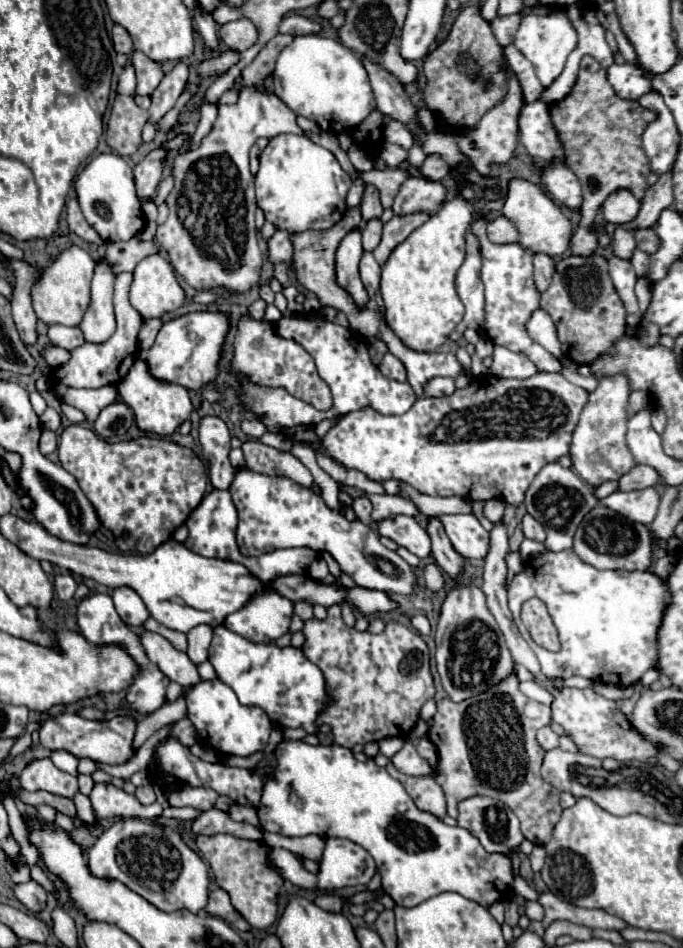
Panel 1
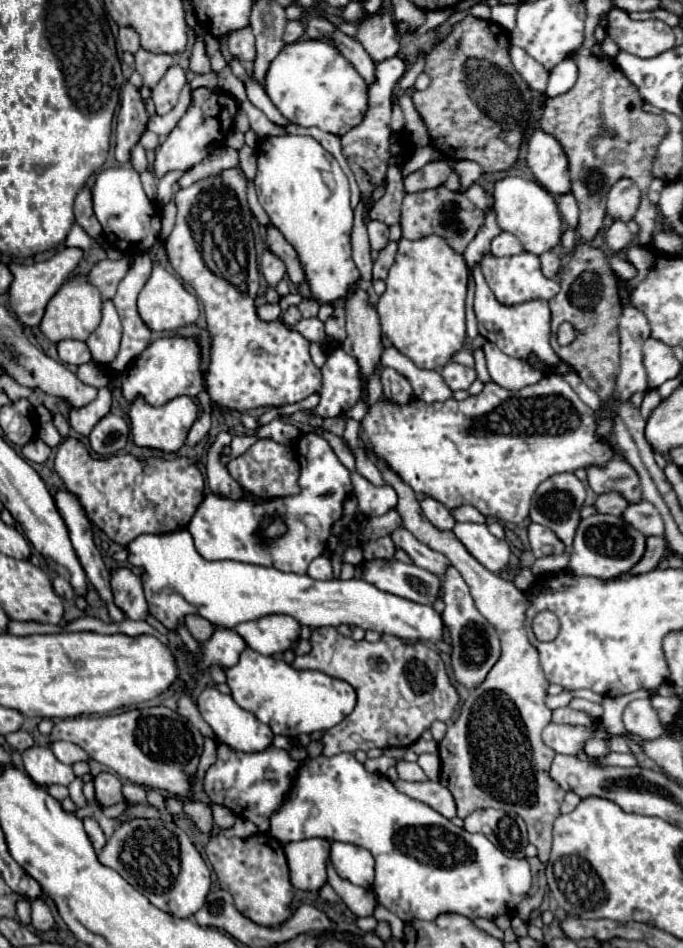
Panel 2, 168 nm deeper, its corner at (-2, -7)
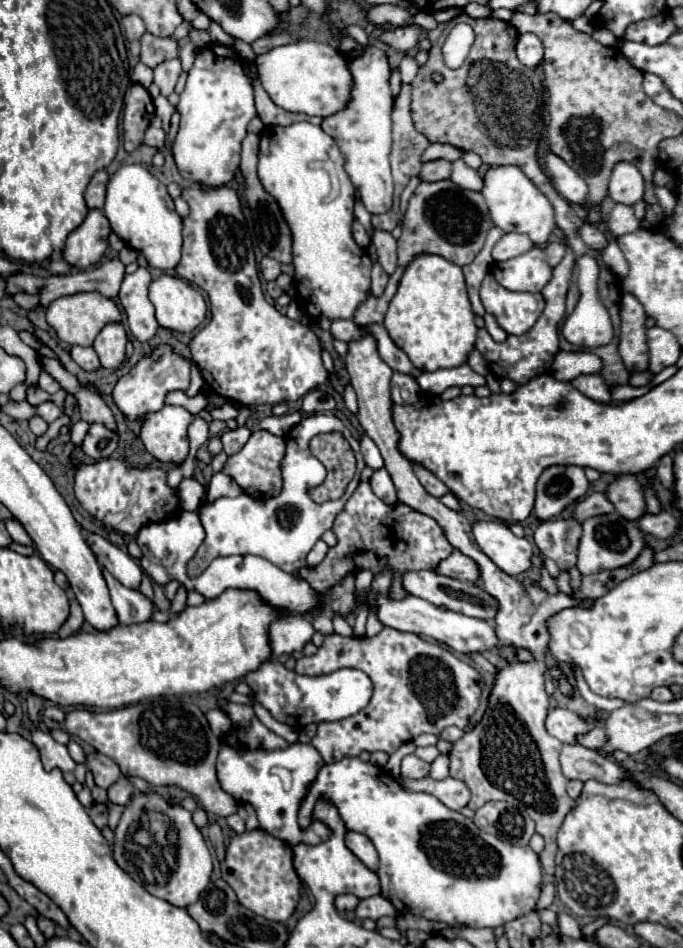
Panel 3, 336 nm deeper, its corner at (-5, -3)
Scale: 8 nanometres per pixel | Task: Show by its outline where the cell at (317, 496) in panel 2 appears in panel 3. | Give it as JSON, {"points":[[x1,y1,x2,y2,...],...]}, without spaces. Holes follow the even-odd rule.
{"points":[[315,413,315,415,305,415,295,427,291,427,285,435,285,443,287,443,287,451,281,459,281,475,283,475,283,489,277,497,271,497,267,501,257,501,251,499,247,495,239,495,239,497,225,497,219,499,215,503,209,505,201,505,199,513,201,513,201,523,205,527,205,541,199,547,199,551,195,553,195,557,189,561,189,575,197,577,203,573,203,569,207,569,207,565,217,559,217,557,229,557,229,555,257,555,267,559,269,563,277,565,279,569,293,573,299,567,307,565,305,557,311,551,311,547,315,545,315,541,327,531,331,529,337,513,343,509,343,505,347,503,347,499,351,497,351,493,355,491,357,483,359,483,359,475,365,467,361,449,359,449,359,439,355,439,351,435,351,431,343,425,341,419,337,419,335,415,325,415,325,413],[331,431,341,431,345,435,345,439,349,441,349,445,353,447,353,453,357,457,357,473,351,479,351,483,347,485,345,493,341,499,337,501,325,501,321,505,317,505,315,501,311,501,309,497,309,489,311,487,319,487,325,481,325,467,323,463,311,455,309,451,309,441,319,435,319,433,331,433]]}

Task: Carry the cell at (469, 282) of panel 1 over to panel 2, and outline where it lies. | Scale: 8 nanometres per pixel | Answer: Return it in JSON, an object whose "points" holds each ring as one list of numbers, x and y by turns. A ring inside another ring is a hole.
{"points":[[480,265,472,267,472,277,476,283,476,293,474,293,474,313,478,319,478,331,482,337,488,335,498,335,500,333,500,349,510,355,524,359,528,353,536,353,544,363,550,367,556,367,560,359,556,357,554,349,550,347,550,315,548,315,548,301,528,301,524,305,514,305,512,309,500,305,494,297,494,293,488,289]]}

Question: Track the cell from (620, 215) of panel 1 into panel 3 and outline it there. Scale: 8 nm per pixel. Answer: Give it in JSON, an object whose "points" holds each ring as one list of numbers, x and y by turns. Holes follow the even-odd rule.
{"points":[[621,161,615,165,615,169,611,173,609,197,615,203,635,205,643,197,643,185,645,185,645,181,643,181,643,175,639,173,639,169,629,161]]}

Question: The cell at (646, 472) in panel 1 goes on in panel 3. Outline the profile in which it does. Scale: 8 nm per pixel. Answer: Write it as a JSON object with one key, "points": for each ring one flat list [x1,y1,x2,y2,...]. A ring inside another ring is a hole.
{"points":[[591,493,587,497,583,497,581,501,575,503,575,509,571,513,571,519,577,523,583,523,589,517,595,515,605,515,605,513,613,513,613,505,607,501,605,493]]}

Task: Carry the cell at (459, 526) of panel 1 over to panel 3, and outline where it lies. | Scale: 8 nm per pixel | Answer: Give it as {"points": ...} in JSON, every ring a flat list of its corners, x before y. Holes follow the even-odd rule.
{"points":[[479,521,473,525,473,535,483,553,507,575,517,577,531,569,531,543,513,535,505,523]]}

